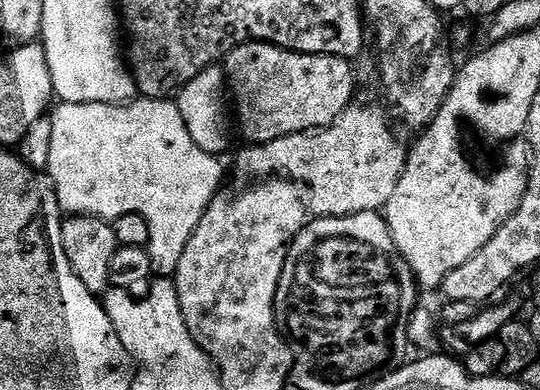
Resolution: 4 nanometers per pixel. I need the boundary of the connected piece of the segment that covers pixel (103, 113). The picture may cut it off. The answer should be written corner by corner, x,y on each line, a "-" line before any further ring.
137,97
131,103
57,102
51,108
50,118
54,125
54,134
50,141
50,161
46,168
46,174
52,181
52,188
56,190
61,212
65,216
96,215
100,219
109,221
122,217
122,213
138,213
142,217
146,217
146,225
150,225
150,241
147,249
152,258
152,270
160,277
175,276
178,261
182,261
182,253
186,250
186,241
190,241
194,229
198,229
198,221
202,221
206,209
221,190
220,182
224,179
224,167
220,164
221,160
217,156
206,153
206,149
198,149
198,145
194,145
194,137
190,137
190,129
186,129
186,121
182,121
179,106
168,97
163,99

